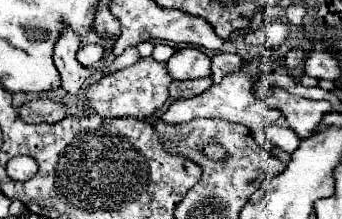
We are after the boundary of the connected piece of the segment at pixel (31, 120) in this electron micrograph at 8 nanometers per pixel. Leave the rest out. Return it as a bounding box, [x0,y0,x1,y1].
[20,100,64,124]

